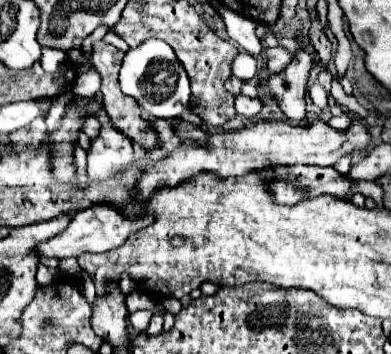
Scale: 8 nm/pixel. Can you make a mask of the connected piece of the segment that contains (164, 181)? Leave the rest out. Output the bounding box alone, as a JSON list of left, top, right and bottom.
[134,121,370,203]

